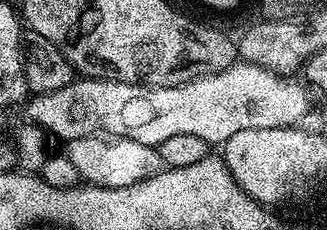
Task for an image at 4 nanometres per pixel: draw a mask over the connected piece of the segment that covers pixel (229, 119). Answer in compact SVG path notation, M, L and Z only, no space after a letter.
M243 60L235 66L226 68L217 74L205 78L195 78L186 84L177 86L139 86L129 82L116 82L113 78L77 77L70 84L58 88L58 92L37 94L29 97L27 121L36 123L48 131L53 139L69 140L76 137L107 135L110 138L136 140L140 144L156 147L162 140L179 134L202 136L210 144L223 144L234 132L242 129L282 129L295 127L308 106L308 98L304 95L305 87L299 81L289 80L262 68L252 66Z

